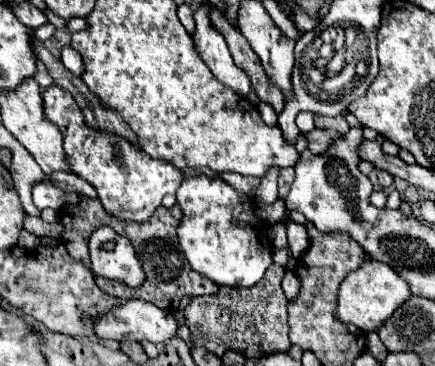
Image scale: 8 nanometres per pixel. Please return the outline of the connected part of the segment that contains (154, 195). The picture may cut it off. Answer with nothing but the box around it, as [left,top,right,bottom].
[42,84,182,222]

